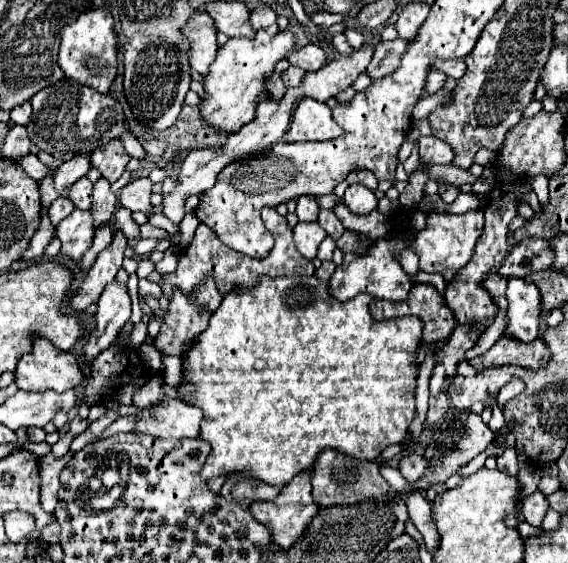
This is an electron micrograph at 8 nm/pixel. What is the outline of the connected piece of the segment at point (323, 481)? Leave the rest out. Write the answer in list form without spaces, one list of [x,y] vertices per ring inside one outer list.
[[[324,450],[314,464],[312,496],[320,506],[336,506],[336,504],[352,506],[362,500],[386,496],[390,492],[390,486],[386,484],[386,480],[380,474],[382,466],[384,466],[384,462],[378,462],[378,460],[372,460],[372,462],[356,460],[338,450]]]

